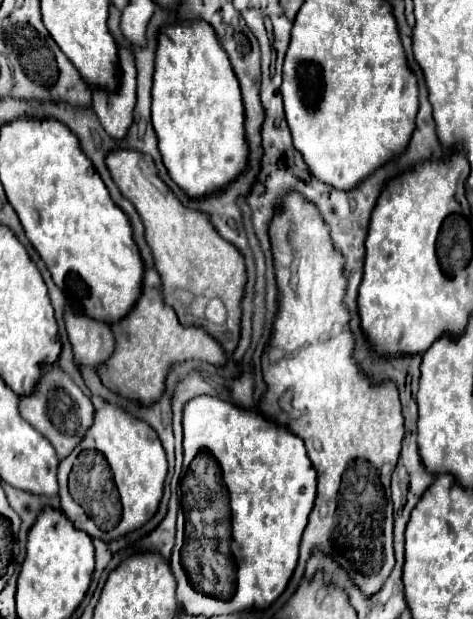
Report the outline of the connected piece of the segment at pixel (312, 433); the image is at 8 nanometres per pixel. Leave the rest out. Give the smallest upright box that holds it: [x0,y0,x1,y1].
[259,191,405,595]

